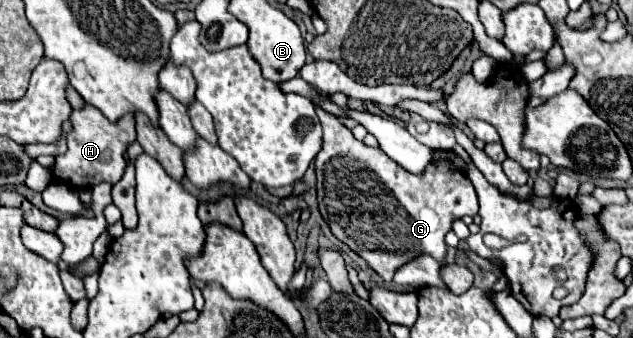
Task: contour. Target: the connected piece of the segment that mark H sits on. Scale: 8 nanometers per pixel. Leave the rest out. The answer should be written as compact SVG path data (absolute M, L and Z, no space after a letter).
M84 104L84 108L72 110L70 124L72 124L72 130L66 136L68 152L62 156L56 156L56 168L50 170L54 180L72 184L76 188L94 188L94 184L98 182L116 184L126 170L124 150L128 148L128 144L136 140L134 116L126 114L118 122L110 122L94 106Z

